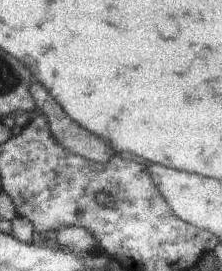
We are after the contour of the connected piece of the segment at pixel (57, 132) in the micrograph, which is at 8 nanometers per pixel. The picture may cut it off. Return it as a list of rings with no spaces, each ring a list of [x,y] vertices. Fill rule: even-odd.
[[[35,82],[29,90],[37,112],[46,117],[52,135],[66,151],[98,163],[108,163],[116,154],[109,143],[72,121],[42,84]]]

